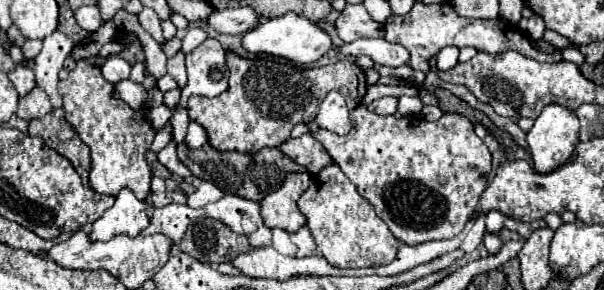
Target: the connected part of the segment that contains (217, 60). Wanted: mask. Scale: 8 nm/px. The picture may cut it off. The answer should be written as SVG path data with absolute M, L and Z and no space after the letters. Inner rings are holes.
M208 38L192 54L186 56L188 84L182 90L182 100L177 106L186 108L190 94L218 96L228 90L228 64L226 52L218 40Z

